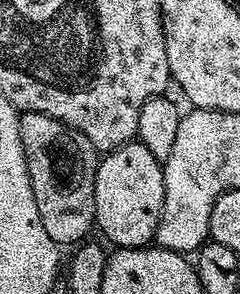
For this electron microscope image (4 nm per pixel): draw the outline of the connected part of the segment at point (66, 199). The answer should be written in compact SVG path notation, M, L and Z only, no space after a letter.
M42 112L20 114L20 135L22 136L22 152L30 176L30 188L34 192L34 204L38 204L38 216L42 216L42 228L46 228L46 236L50 236L50 240L54 240L61 248L67 248L67 246L72 248L83 243L91 235L88 233L93 233L96 224L94 180L98 165L97 150L90 144L90 140L86 140L86 136L82 136L82 132Z

